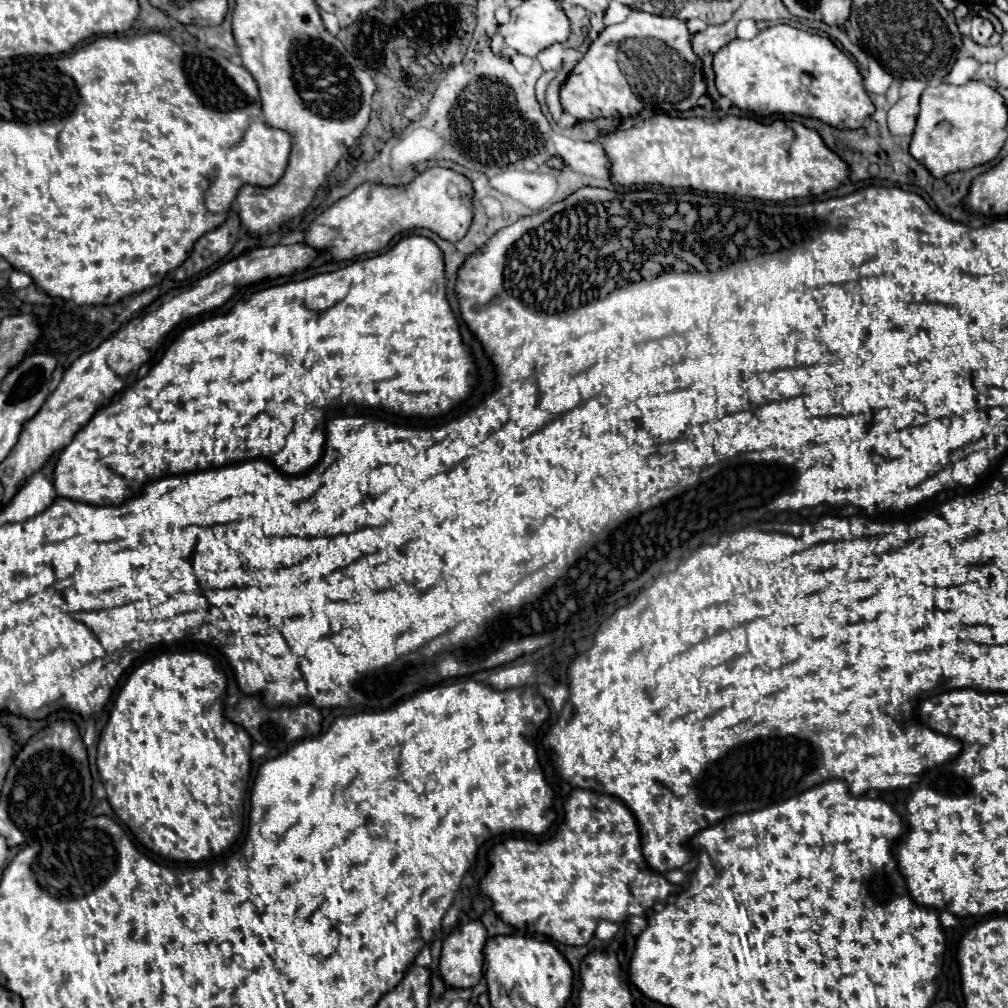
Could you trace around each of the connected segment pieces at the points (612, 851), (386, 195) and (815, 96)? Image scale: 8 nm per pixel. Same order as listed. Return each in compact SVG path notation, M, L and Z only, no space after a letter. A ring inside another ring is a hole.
M575 789L565 801L565 821L549 841L507 839L489 853L491 869L481 881L481 893L493 901L493 911L519 931L541 933L565 945L585 945L601 919L625 923L633 915L647 915L657 903L679 891L665 875L653 871L641 853L641 831L629 807L605 793Z
M443 167L423 171L407 187L391 189L363 183L315 217L305 229L303 243L319 253L327 253L333 261L351 261L359 255L385 249L391 237L407 229L431 229L441 239L459 241L471 225L471 195L469 179Z
M775 25L753 39L733 39L713 55L715 87L741 111L757 117L813 117L835 129L859 129L875 113L855 63L829 37Z

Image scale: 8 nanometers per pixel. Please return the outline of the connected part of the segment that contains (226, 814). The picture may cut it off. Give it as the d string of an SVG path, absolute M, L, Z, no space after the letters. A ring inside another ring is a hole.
M177 651L177 653L161 653L151 661L145 661L143 665L139 665L127 679L127 683L123 685L123 689L119 691L113 711L109 715L109 721L101 733L99 745L97 745L97 767L99 767L99 775L103 781L103 787L107 791L107 799L113 807L113 811L117 813L117 817L135 833L135 837L153 853L171 859L171 861L187 861L187 863L195 863L195 861L205 861L205 859L213 859L217 855L221 855L225 849L229 849L235 839L241 835L243 829L243 797L247 791L247 783L249 783L249 769L251 769L251 761L249 761L249 753L251 753L251 737L247 735L247 731L239 725L233 725L229 719L225 719L223 715L223 695L225 695L225 675L223 671L217 667L215 659L199 653L199 651Z

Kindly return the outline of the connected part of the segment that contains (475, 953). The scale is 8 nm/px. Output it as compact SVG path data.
M480 920L459 925L445 941L441 951L439 973L451 987L475 987L483 977L483 947L487 929Z

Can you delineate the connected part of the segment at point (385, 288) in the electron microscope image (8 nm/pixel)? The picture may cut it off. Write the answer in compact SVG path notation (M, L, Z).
M407 235L387 253L367 257L367 259L357 259L349 263L347 267L333 271L333 273L323 273L323 275L315 275L305 281L285 283L285 285L257 291L249 299L239 301L231 309L231 313L205 319L185 329L177 337L177 341L173 341L171 347L165 351L163 359L141 381L137 381L131 389L127 389L117 401L99 409L97 415L65 447L65 453L59 455L55 473L53 473L57 495L73 499L73 501L93 503L93 505L121 505L121 501L127 501L129 495L133 497L135 493L133 487L141 487L143 483L143 479L137 479L137 477L125 479L123 475L147 475L147 483L151 483L167 475L197 473L201 469L203 471L211 469L215 463L217 467L223 467L223 465L243 463L247 459L249 461L265 459L269 463L275 463L275 467L287 475L301 475L309 471L321 459L321 453L323 453L323 429L321 427L323 427L323 421L327 419L325 413L333 409L333 403L335 407L343 407L353 397L355 397L355 405L363 405L363 407L369 405L373 409L383 409L387 413L391 411L401 417L431 419L431 417L449 413L453 407L463 403L473 393L479 379L477 379L477 365L471 355L471 349L461 341L459 323L449 307L445 289L447 289L445 287L445 261L443 261L441 249L423 235Z

